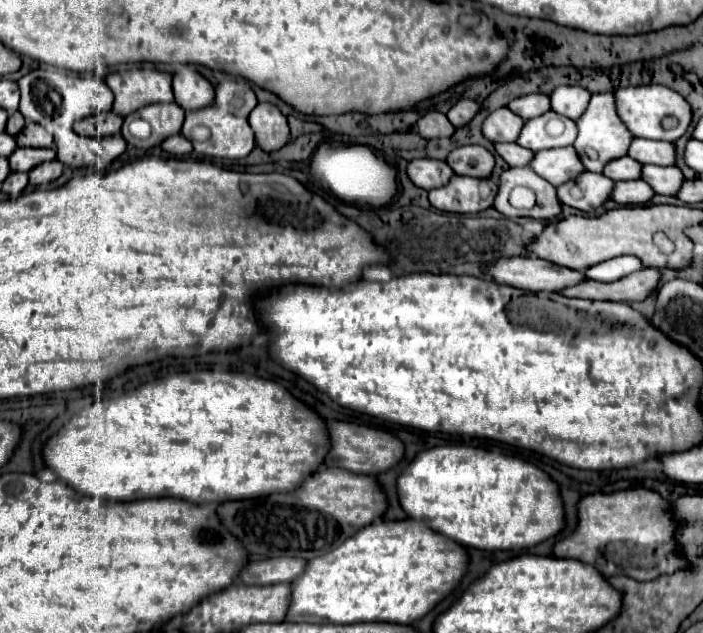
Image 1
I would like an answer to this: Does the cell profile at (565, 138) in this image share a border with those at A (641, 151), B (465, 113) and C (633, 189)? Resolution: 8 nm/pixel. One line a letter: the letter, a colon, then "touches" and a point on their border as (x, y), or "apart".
A: apart
B: apart
C: apart

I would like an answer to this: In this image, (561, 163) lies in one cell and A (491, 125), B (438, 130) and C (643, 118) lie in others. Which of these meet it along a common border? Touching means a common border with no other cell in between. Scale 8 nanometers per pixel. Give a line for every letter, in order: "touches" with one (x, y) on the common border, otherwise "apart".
A: apart
B: apart
C: apart

